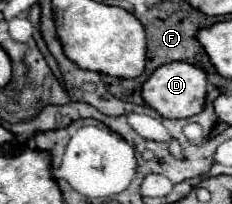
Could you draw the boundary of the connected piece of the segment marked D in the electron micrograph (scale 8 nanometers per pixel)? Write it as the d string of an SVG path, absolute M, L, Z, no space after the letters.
M169 62L159 66L143 84L143 100L157 110L163 118L187 118L201 112L207 94L207 76L201 68L187 62Z

